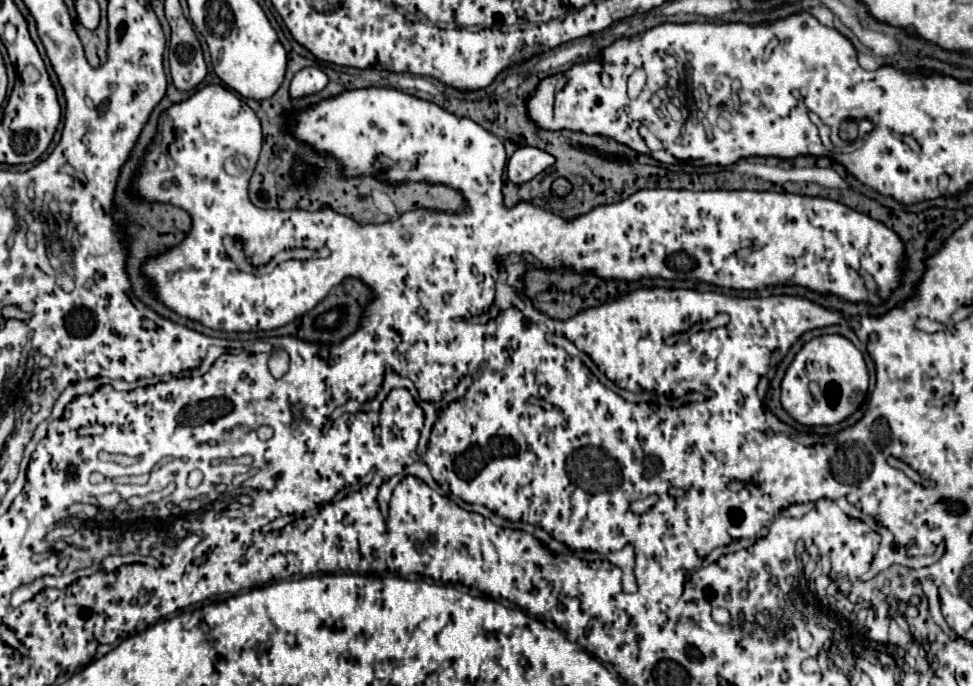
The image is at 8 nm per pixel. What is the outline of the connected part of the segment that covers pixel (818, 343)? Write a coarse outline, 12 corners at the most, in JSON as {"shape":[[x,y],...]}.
{"shape":[[844,336],[802,346],[782,406],[834,426],[866,400],[862,352]]}

